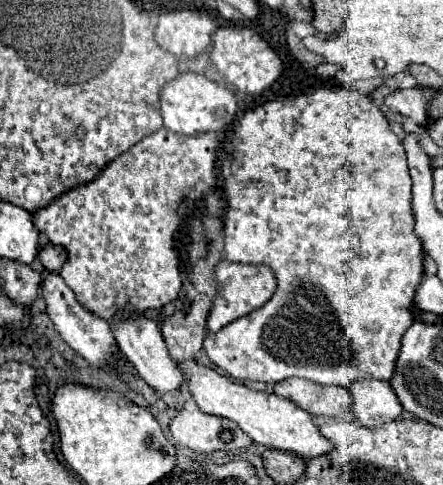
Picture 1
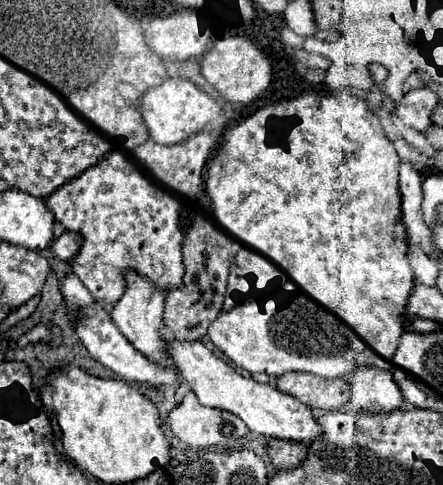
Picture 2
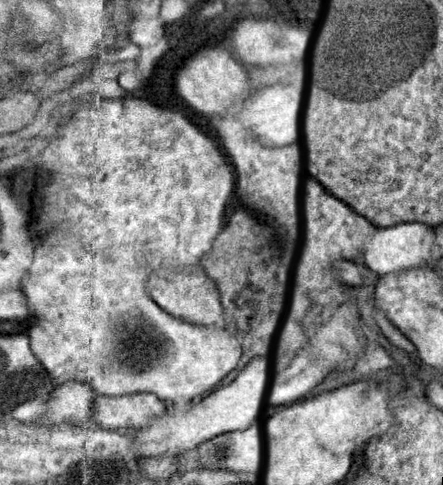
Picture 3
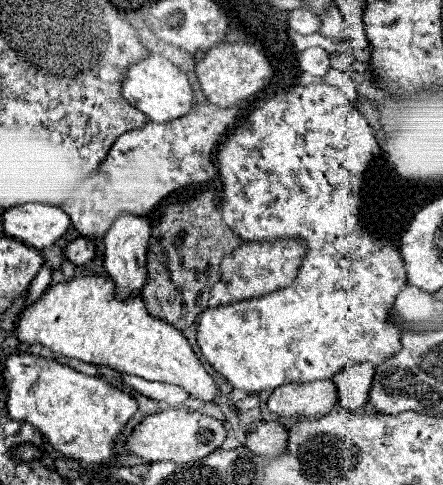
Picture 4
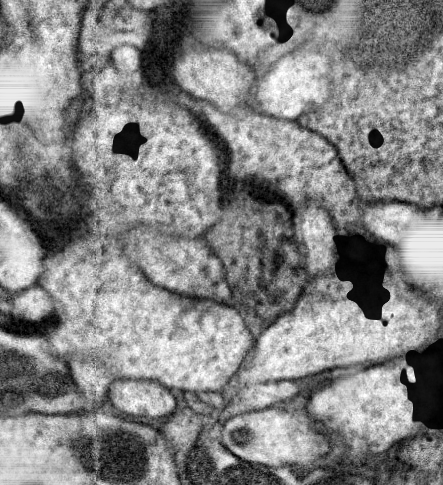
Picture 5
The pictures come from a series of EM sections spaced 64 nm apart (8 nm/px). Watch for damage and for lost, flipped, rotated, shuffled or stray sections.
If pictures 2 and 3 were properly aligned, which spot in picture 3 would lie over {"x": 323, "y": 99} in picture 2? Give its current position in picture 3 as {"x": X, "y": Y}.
{"x": 119, "y": 105}

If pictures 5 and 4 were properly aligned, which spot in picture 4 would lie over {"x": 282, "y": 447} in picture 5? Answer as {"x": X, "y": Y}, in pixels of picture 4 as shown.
{"x": 160, "y": 447}

